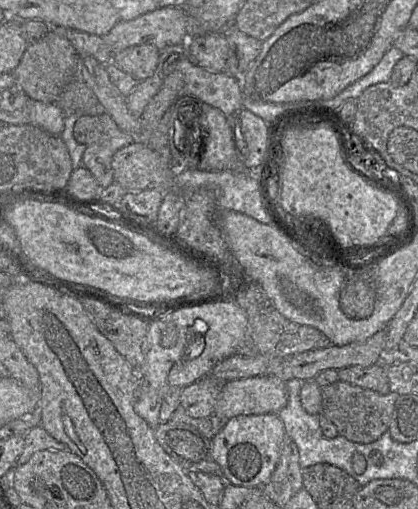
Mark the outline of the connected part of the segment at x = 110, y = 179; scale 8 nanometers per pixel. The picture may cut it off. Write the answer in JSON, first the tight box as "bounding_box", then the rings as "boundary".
{"bounding_box":[73,112,133,189],"boundary":[[[105,112],[81,115],[73,128],[74,139],[84,145],[83,167],[90,171],[101,189],[114,183],[112,158],[121,148],[133,143],[132,136],[119,129]]]}

